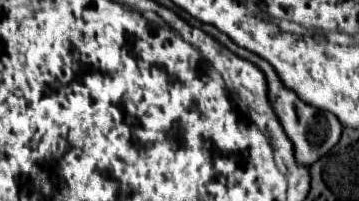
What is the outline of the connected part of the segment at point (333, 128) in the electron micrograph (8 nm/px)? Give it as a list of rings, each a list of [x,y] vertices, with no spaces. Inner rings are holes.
[[[203,24],[201,30],[205,30],[207,34],[211,34],[213,38],[217,38],[221,44],[225,44],[225,46],[227,46],[229,50],[233,50],[237,56],[241,56],[241,58],[245,58],[245,60],[251,60],[253,64],[257,64],[257,66],[265,72],[265,78],[267,78],[267,84],[269,84],[269,100],[271,100],[273,110],[277,112],[277,116],[279,116],[279,120],[281,120],[281,124],[283,124],[287,136],[289,136],[291,142],[295,144],[295,158],[297,158],[297,162],[301,162],[301,164],[305,164],[305,166],[311,166],[315,160],[319,160],[319,156],[327,154],[327,152],[339,142],[341,132],[343,132],[343,126],[341,126],[341,122],[337,120],[335,114],[331,114],[331,112],[327,112],[327,110],[323,112],[323,110],[319,110],[319,108],[315,108],[315,106],[307,106],[293,90],[289,90],[287,86],[283,86],[283,82],[279,80],[277,72],[273,70],[273,66],[271,66],[269,62],[265,62],[261,56],[257,56],[257,54],[253,54],[253,52],[249,52],[249,50],[237,46],[227,34],[219,32],[215,26]]]

